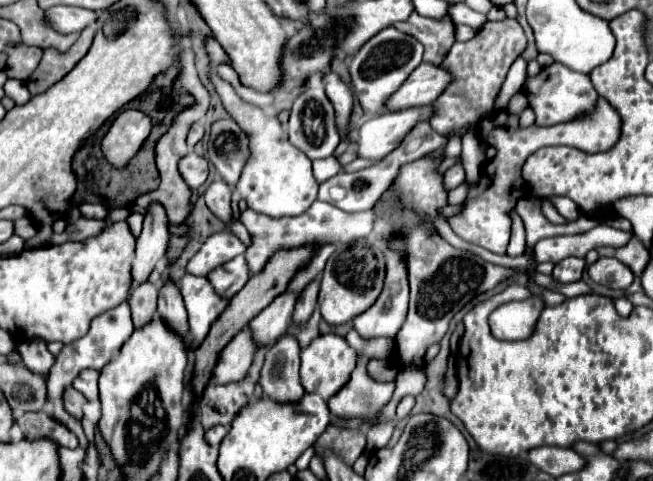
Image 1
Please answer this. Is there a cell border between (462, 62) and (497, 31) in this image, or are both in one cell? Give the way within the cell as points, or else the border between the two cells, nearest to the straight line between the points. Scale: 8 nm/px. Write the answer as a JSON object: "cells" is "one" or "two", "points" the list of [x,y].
{"cells":"one","points":[[465,56]]}

